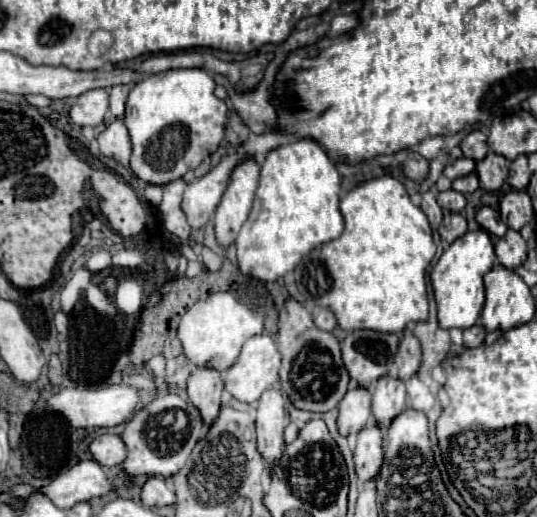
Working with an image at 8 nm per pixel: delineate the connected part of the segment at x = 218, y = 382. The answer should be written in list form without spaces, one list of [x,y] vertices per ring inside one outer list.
[[[198,367],[192,371],[192,375],[188,379],[188,397],[190,397],[192,405],[200,411],[202,421],[208,427],[218,417],[222,389],[224,389],[224,383],[216,369]]]

